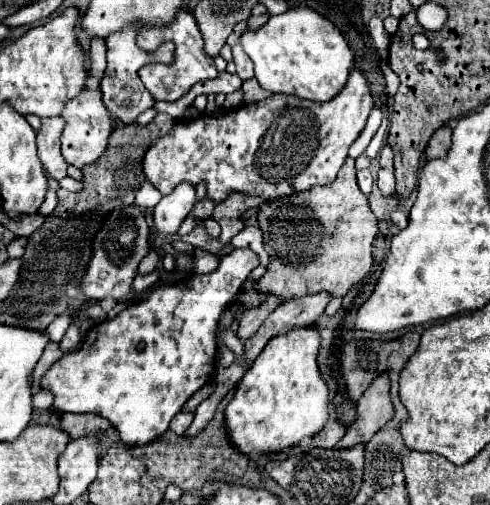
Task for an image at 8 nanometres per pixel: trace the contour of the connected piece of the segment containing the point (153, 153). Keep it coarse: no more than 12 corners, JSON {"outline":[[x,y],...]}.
{"outline":[[270,95],[176,121],[146,149],[162,195],[214,205],[330,185],[374,101]]}

